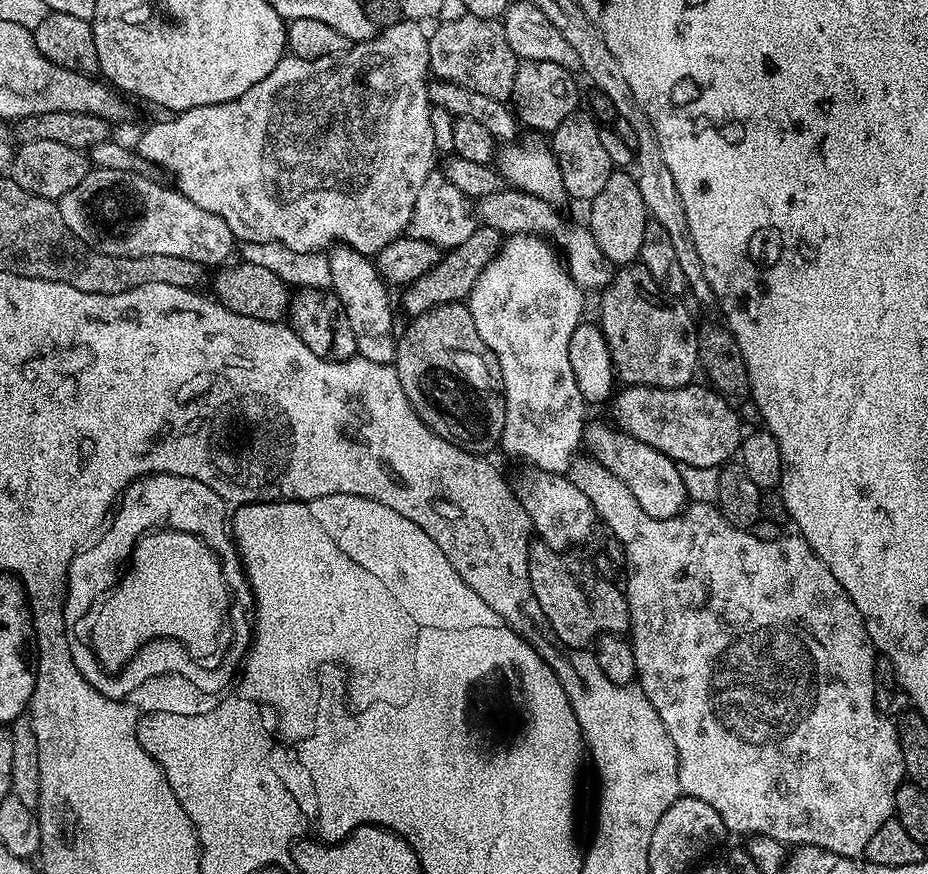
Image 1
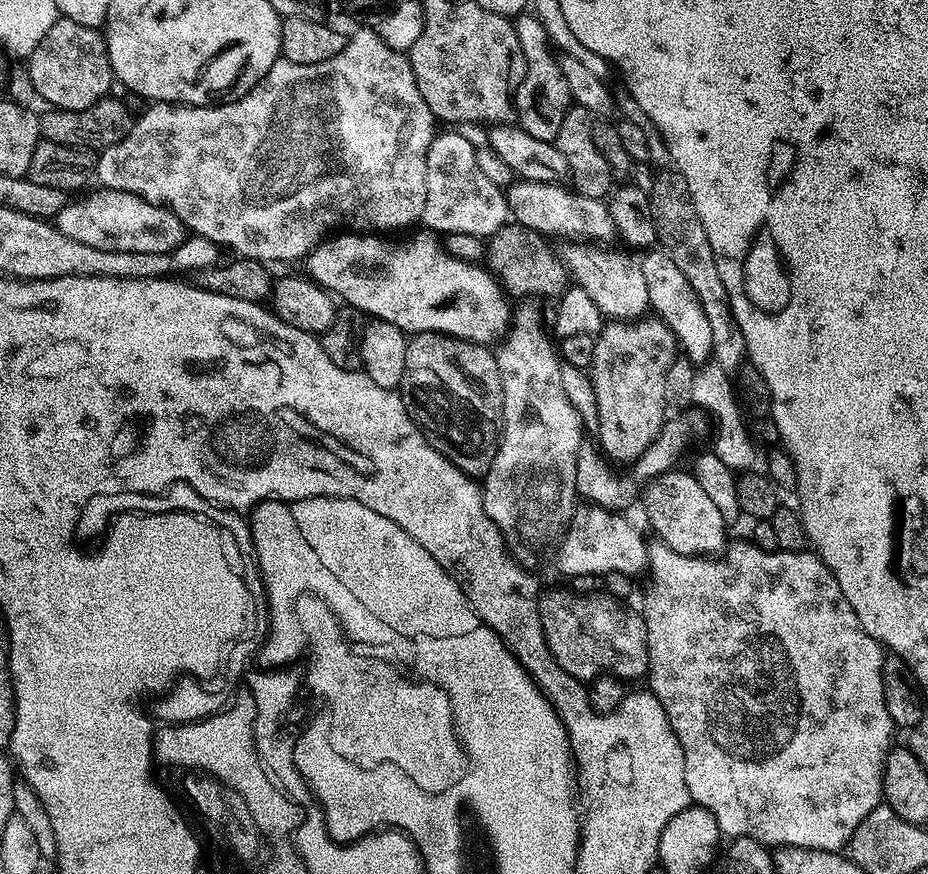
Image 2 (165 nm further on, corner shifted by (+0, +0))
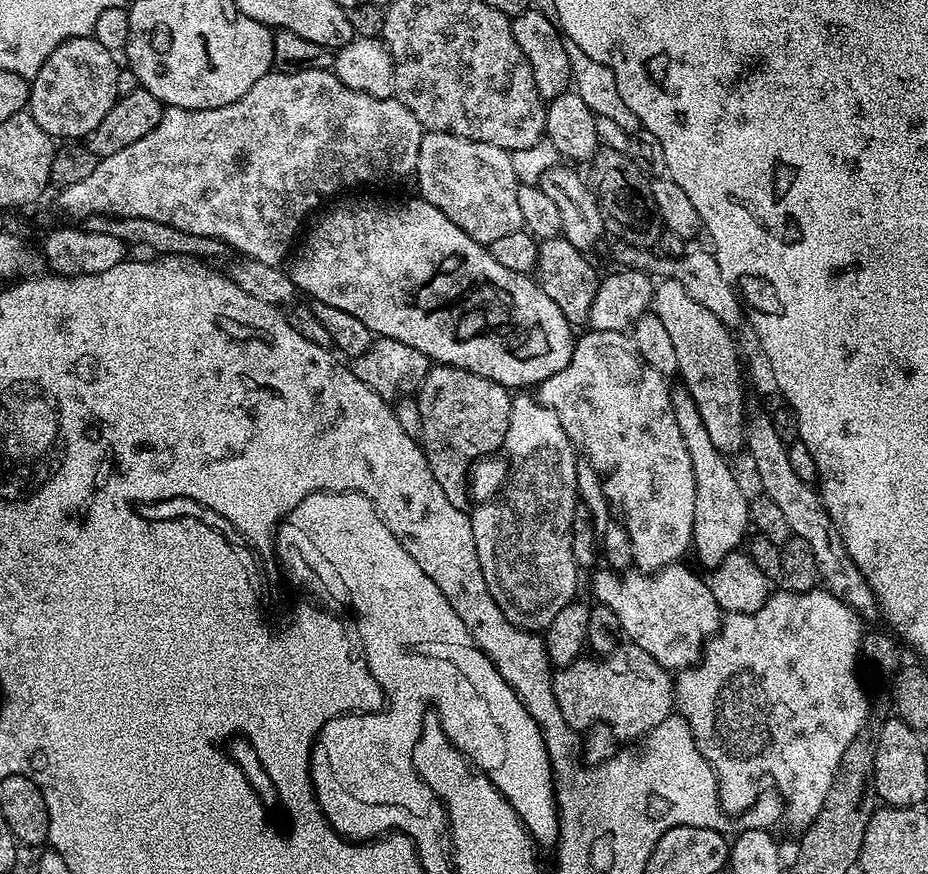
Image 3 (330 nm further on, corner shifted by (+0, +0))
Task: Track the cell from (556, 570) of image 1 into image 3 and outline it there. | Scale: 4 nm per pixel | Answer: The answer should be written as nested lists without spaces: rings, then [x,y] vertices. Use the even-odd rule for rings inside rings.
[[[628,642],[625,645],[611,653],[609,664],[603,664],[600,658],[579,658],[553,671],[552,693],[571,728],[583,730],[599,722],[611,726],[617,741],[639,741],[647,737],[658,722],[673,715],[674,680],[669,669],[654,662],[654,658],[636,644]]]

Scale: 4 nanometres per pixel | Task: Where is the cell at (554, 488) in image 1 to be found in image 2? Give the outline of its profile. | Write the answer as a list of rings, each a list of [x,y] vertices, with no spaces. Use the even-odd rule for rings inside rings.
[[[584,506],[579,510],[572,513],[572,520],[568,523],[568,533],[564,536],[564,541],[559,546],[559,549],[554,557],[555,563],[560,563],[560,568],[565,572],[565,577],[571,577],[574,575],[598,575],[603,578],[611,577],[615,574],[617,577],[630,576],[633,578],[639,577],[638,574],[640,571],[644,572],[648,567],[648,550],[649,545],[647,543],[644,544],[644,536],[639,532],[638,529],[635,528],[634,525],[631,524],[630,521],[627,520],[627,515],[621,514],[620,512],[612,512],[608,511],[604,508],[595,507],[595,506]]]

